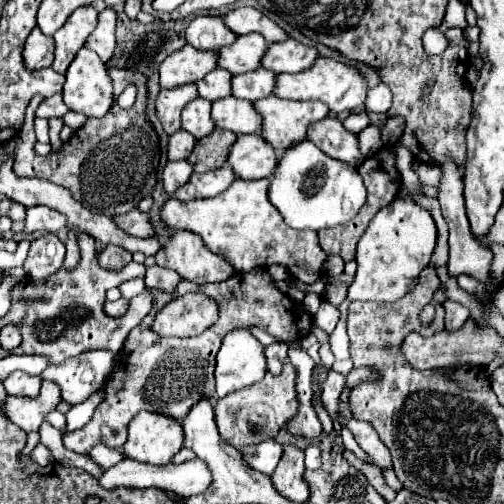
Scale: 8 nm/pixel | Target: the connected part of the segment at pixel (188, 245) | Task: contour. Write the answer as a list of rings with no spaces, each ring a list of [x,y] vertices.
[[[176,230],[154,258],[158,266],[172,268],[184,280],[192,280],[196,284],[222,282],[234,274],[234,268],[230,268],[222,256],[210,252],[202,244],[202,238],[186,230]]]

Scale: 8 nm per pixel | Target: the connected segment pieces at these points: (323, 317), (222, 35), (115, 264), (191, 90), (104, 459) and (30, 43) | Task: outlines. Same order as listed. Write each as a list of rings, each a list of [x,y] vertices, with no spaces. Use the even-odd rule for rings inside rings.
[[[322,302],[320,308],[318,308],[318,312],[316,312],[316,316],[314,316],[314,322],[316,322],[322,330],[326,330],[326,332],[330,334],[330,332],[336,328],[338,318],[340,318],[340,310],[338,310],[336,306],[328,304],[328,302]]]
[[[196,16],[186,28],[186,42],[198,50],[218,50],[234,40],[236,34],[230,32],[218,16]]]
[[[106,246],[106,248],[100,252],[100,256],[98,256],[100,268],[104,268],[104,270],[114,270],[114,272],[122,270],[130,260],[132,260],[132,254],[130,254],[130,252],[126,252],[124,248],[114,248],[114,246]]]
[[[184,84],[182,88],[172,90],[160,90],[156,98],[156,116],[162,122],[166,134],[174,134],[180,130],[180,112],[194,98],[198,98],[194,84]]]
[[[98,444],[98,446],[92,448],[90,458],[92,458],[98,466],[102,466],[102,468],[112,468],[112,466],[118,464],[124,456],[122,456],[122,452],[116,450],[116,448],[106,448],[104,444]]]
[[[34,28],[24,44],[24,64],[30,70],[48,68],[54,62],[54,40],[52,36],[46,36],[40,32],[40,28]]]

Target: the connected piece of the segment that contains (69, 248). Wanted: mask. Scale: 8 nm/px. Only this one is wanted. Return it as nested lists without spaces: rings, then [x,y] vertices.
[[[73,232],[68,233],[65,247],[66,253],[64,258],[64,268],[70,270],[70,268],[74,268],[80,260],[80,251],[78,251],[77,239]]]

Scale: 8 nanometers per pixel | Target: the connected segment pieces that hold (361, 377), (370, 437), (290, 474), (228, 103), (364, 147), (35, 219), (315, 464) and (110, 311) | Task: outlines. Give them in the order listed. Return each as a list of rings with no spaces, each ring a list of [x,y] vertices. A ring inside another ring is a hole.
[[[352,368],[352,370],[348,372],[348,376],[346,376],[346,388],[354,388],[354,386],[358,386],[360,382],[368,380],[370,376],[372,376],[372,372],[370,372],[368,368]]]
[[[350,418],[350,420],[344,420],[344,426],[354,434],[354,440],[358,442],[358,446],[374,458],[376,466],[392,466],[388,448],[382,444],[376,430],[368,422],[360,422],[356,418]]]
[[[284,444],[284,454],[278,462],[278,468],[270,476],[276,492],[286,500],[306,502],[310,490],[302,474],[304,474],[304,452],[298,446]]]
[[[226,96],[222,100],[212,102],[212,120],[218,128],[232,130],[234,134],[260,132],[262,126],[262,118],[254,110],[252,102],[234,96]]]
[[[368,126],[362,132],[356,134],[358,138],[358,148],[362,152],[362,156],[370,158],[374,156],[374,152],[378,152],[382,148],[382,140],[380,140],[380,128],[378,126]]]
[[[26,208],[24,232],[60,232],[66,228],[66,216],[52,208]]]
[[[316,444],[306,446],[306,468],[320,468],[320,448]]]
[[[120,298],[120,300],[116,300],[116,302],[106,302],[104,310],[106,310],[106,314],[108,314],[108,316],[114,316],[114,318],[118,318],[118,316],[126,314],[128,306],[130,306],[130,302],[128,302],[126,298]]]

